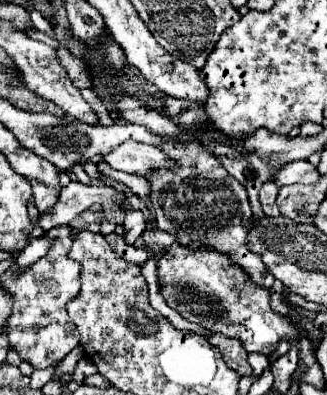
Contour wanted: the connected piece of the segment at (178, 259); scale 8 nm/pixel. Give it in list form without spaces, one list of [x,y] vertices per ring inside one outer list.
[[[99,174],[99,180],[107,186],[115,188],[117,192],[125,194],[125,202],[121,204],[121,210],[143,210],[147,214],[147,226],[143,232],[143,242],[149,248],[151,254],[159,254],[157,258],[157,280],[159,280],[159,292],[165,298],[165,302],[177,310],[185,320],[199,324],[211,332],[219,332],[227,338],[241,340],[243,348],[247,352],[261,352],[269,356],[281,338],[293,340],[297,330],[291,320],[277,314],[269,306],[269,290],[263,290],[263,286],[251,286],[251,278],[239,270],[225,254],[219,254],[215,250],[187,250],[187,246],[181,246],[179,240],[155,226],[155,218],[143,204],[139,196],[135,196],[125,184],[119,184],[111,176]]]

